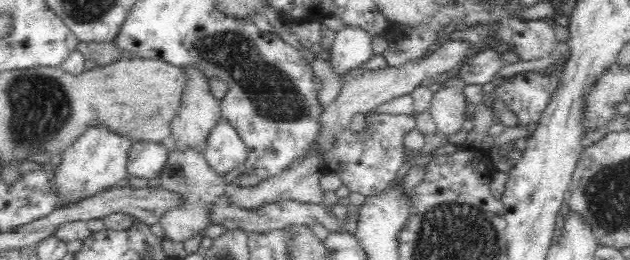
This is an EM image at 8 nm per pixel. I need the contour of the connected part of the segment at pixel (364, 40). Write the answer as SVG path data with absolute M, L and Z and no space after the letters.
M345 25L337 31L325 57L333 73L343 78L362 63L369 61L369 57L373 56L371 41L372 34L365 29Z

